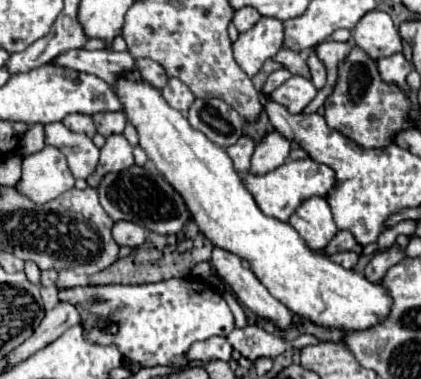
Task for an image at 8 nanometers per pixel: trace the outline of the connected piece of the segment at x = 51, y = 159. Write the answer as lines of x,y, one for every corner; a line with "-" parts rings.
45,146
41,152
25,156
23,176
17,186
33,202
43,204
71,190
75,178
67,166
65,154
55,146

